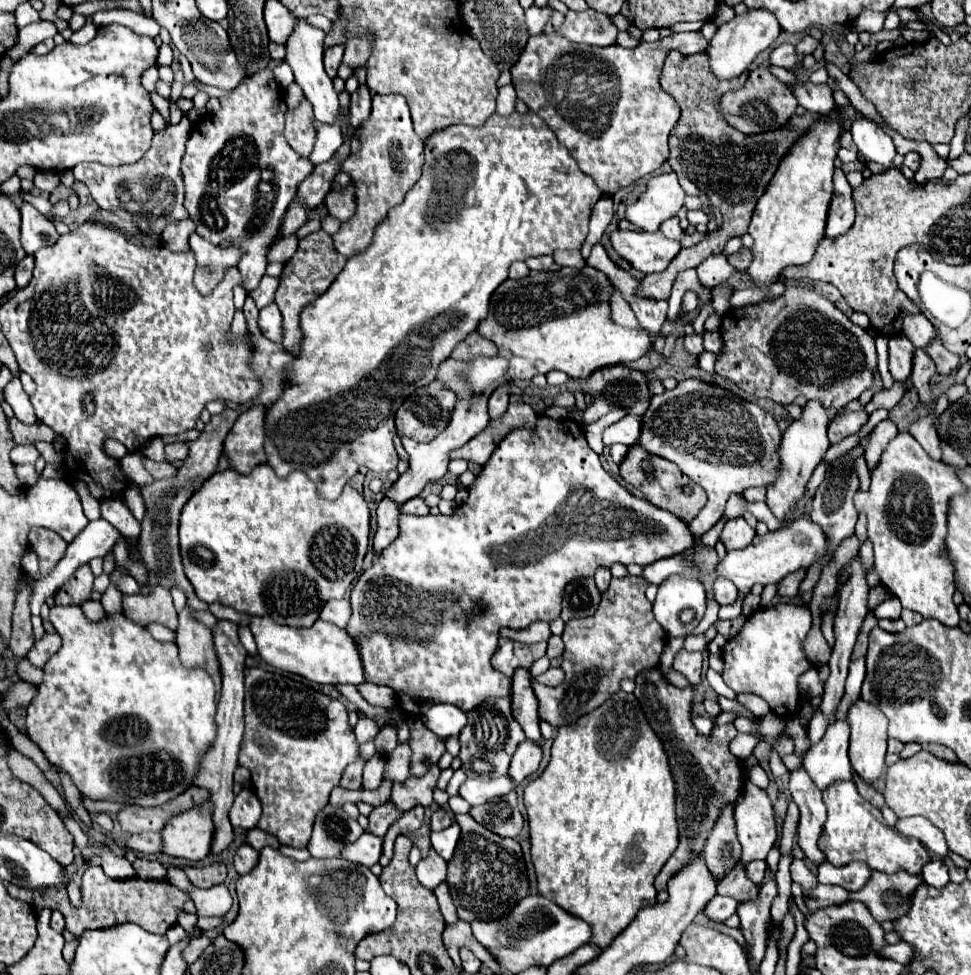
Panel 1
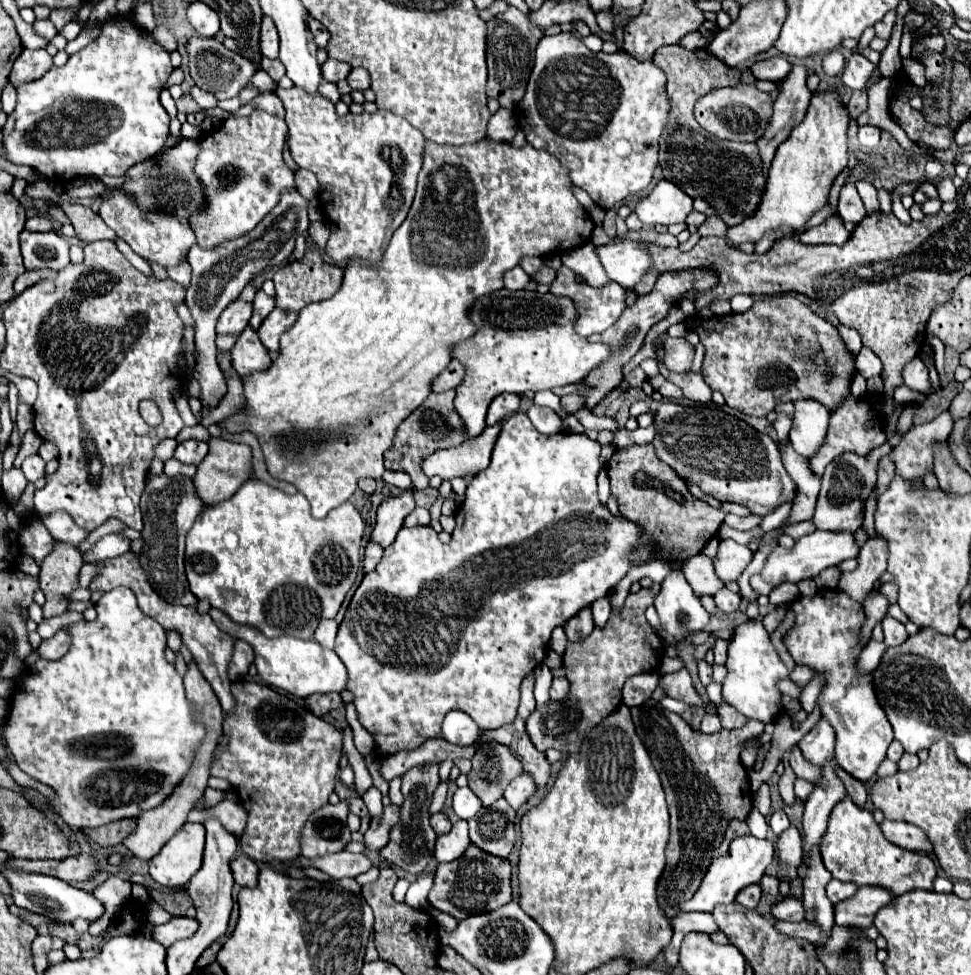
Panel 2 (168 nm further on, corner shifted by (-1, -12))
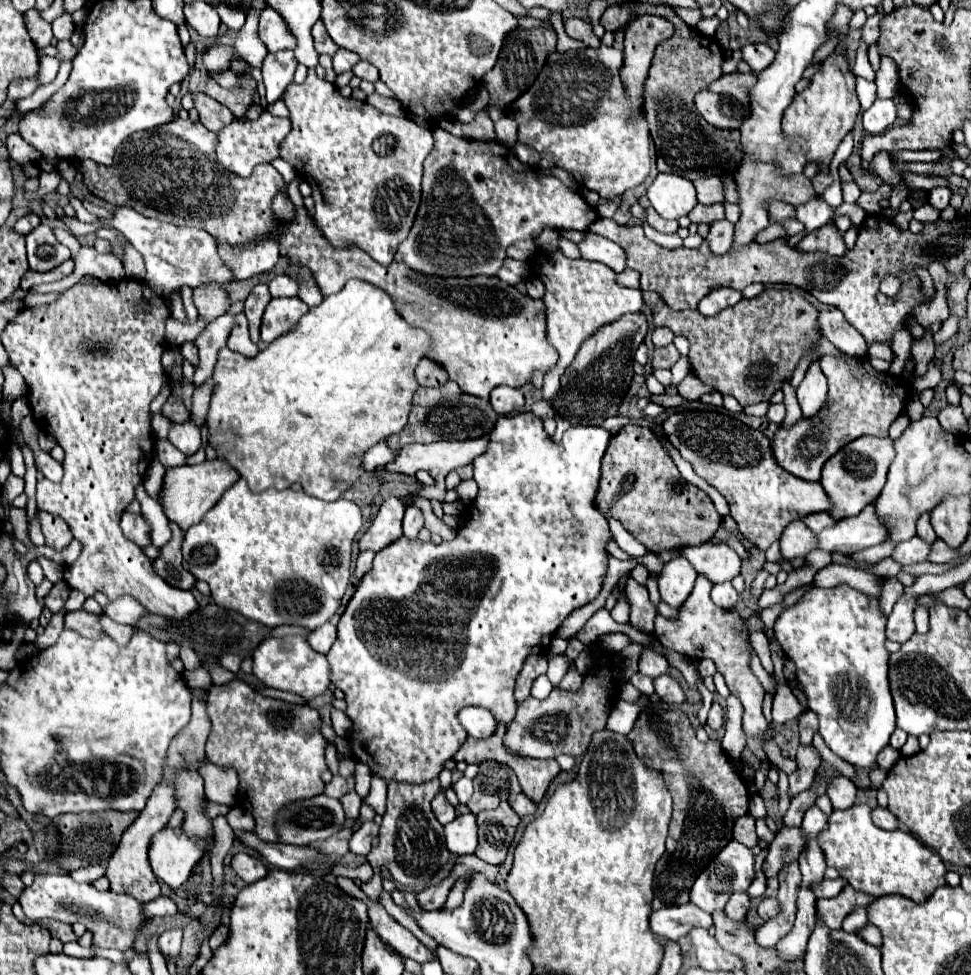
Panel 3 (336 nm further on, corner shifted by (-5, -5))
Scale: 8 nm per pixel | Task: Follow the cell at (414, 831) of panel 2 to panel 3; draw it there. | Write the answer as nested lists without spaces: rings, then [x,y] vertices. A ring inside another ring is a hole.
[[[432,778],[422,784],[390,782],[388,784],[388,808],[380,824],[380,842],[370,850],[368,862],[372,868],[386,866],[398,886],[404,888],[422,888],[430,882],[440,866],[448,862],[450,852],[444,842],[444,828],[436,820],[430,802],[442,790],[438,778]]]

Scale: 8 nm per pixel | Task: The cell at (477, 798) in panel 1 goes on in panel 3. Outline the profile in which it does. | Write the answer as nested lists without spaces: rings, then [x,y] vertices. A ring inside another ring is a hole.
[[[462,776],[462,778],[460,778],[452,788],[454,788],[454,792],[456,792],[460,804],[466,806],[466,802],[470,800],[470,796],[472,796],[472,792],[474,792],[474,788],[472,788],[472,780],[468,780],[468,778]]]

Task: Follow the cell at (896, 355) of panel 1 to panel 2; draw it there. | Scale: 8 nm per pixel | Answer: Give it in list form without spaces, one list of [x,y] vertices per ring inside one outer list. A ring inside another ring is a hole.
[[[916,357],[904,369],[904,385],[908,385],[914,391],[920,391],[920,393],[930,393],[932,391],[932,383],[930,383],[930,377],[928,377],[928,369],[922,363],[920,357]]]

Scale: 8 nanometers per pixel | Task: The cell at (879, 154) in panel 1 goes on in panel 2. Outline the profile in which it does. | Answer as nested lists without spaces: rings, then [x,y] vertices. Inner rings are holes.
[[[864,125],[858,129],[858,141],[872,153],[878,149],[880,143],[880,127],[874,125]]]

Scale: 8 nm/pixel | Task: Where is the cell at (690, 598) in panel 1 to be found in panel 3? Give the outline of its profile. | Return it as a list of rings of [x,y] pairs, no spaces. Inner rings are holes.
[[[676,556],[670,562],[666,562],[658,580],[662,600],[678,610],[690,596],[696,576],[698,574],[694,566],[690,566],[690,562],[684,556]]]

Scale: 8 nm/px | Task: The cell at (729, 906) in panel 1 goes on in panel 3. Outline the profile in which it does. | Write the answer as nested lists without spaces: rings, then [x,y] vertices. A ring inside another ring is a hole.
[[[690,902],[684,906],[672,906],[672,908],[652,912],[650,916],[652,916],[650,928],[656,934],[660,934],[668,940],[674,940],[674,942],[684,938],[696,926],[704,926],[704,928],[712,926],[712,916],[704,910],[698,910],[698,906],[694,906]]]

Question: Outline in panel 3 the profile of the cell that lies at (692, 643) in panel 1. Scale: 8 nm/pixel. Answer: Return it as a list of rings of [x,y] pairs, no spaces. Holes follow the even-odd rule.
[[[644,648],[644,650],[642,650],[640,666],[638,666],[638,670],[640,670],[642,674],[648,674],[648,676],[652,676],[652,678],[658,678],[658,676],[666,674],[668,668],[670,668],[670,664],[668,664],[668,660],[666,660],[664,656],[660,656],[658,652],[654,652],[654,650],[650,650],[650,648]]]

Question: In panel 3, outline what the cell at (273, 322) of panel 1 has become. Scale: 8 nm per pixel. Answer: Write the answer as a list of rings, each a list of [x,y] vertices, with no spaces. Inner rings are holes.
[[[272,298],[262,318],[262,342],[270,344],[308,312],[308,306],[300,298]]]

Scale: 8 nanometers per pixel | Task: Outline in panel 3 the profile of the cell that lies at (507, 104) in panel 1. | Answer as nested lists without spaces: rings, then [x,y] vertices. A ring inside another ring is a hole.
[[[502,116],[498,122],[494,122],[496,126],[496,136],[498,142],[502,142],[504,146],[514,146],[516,144],[516,136],[518,136],[518,124],[510,118],[510,116]]]

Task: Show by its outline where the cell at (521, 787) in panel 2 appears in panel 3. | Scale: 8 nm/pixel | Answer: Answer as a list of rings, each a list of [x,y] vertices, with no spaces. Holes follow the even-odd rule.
[[[524,792],[512,794],[512,796],[508,798],[508,802],[510,802],[510,806],[516,810],[518,816],[526,816],[526,814],[534,814],[534,812],[536,812],[536,804],[534,804]]]

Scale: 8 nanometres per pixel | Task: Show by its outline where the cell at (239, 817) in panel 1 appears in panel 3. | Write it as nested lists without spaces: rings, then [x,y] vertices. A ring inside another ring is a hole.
[[[208,760],[204,762],[202,770],[198,770],[200,776],[204,778],[204,788],[206,788],[206,798],[216,804],[226,804],[226,806],[236,806],[236,794],[238,794],[238,774],[230,768],[218,768],[210,764]]]

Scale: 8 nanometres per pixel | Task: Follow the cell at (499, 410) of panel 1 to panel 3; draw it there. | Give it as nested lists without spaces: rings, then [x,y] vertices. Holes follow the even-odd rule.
[[[498,386],[492,390],[490,394],[490,404],[494,408],[496,414],[512,414],[514,410],[520,410],[524,406],[524,396],[520,390],[516,388],[508,388],[508,386]]]

